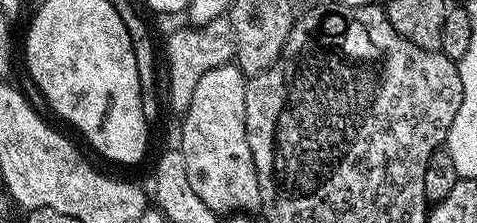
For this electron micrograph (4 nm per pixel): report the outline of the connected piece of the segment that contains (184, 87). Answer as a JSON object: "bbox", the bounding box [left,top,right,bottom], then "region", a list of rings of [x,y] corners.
{"bbox":[167,19,235,114],"region":[[[230,19],[186,27],[177,29],[167,40],[167,96],[172,110],[178,114],[186,113],[193,102],[193,90],[197,90],[197,82],[201,82],[201,74],[209,74],[209,70],[235,60],[235,35]]]}

